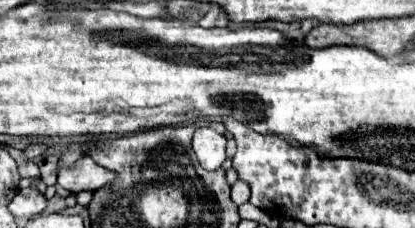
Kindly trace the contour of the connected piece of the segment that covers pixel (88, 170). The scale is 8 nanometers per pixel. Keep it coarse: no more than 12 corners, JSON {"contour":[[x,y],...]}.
{"contour":[[91,156],[57,174],[57,184],[69,192],[99,190],[115,182]]}

